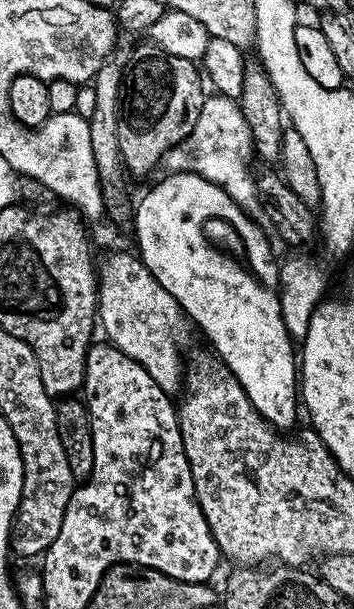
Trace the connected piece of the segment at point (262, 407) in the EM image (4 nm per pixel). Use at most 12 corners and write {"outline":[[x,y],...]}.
{"outline":[[169,173],[138,256],[256,411],[296,422],[278,262],[243,206]]}

